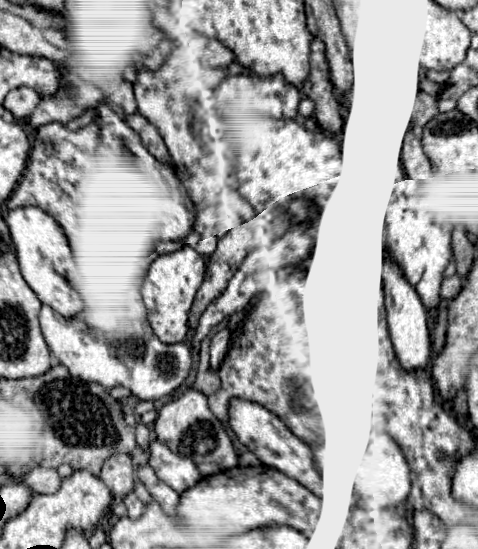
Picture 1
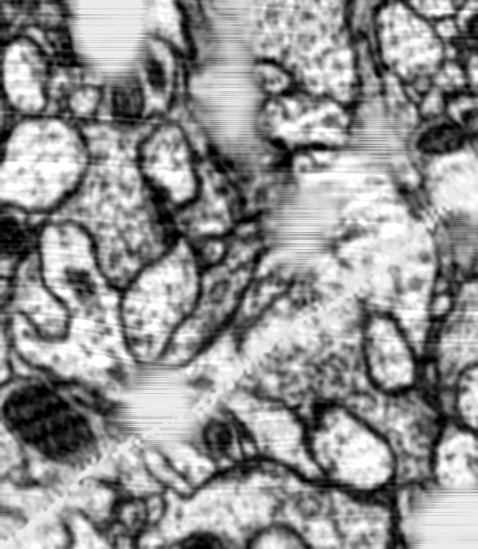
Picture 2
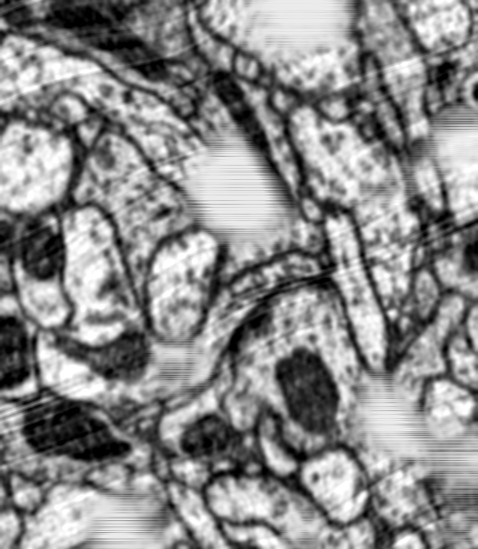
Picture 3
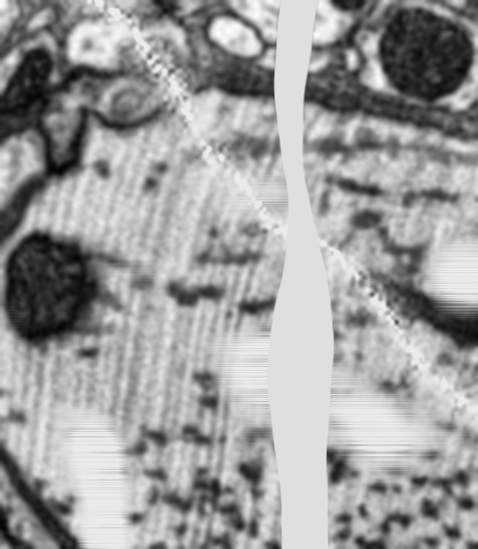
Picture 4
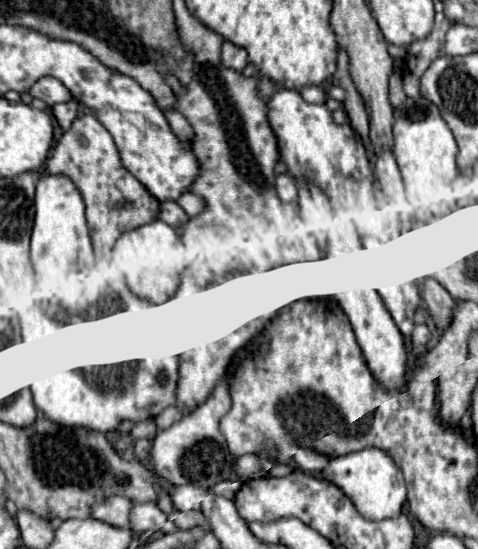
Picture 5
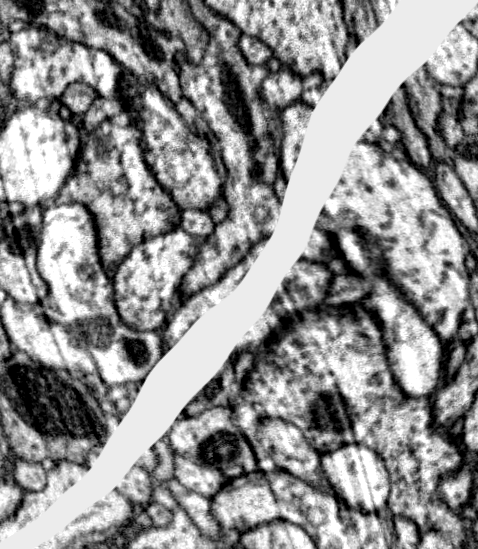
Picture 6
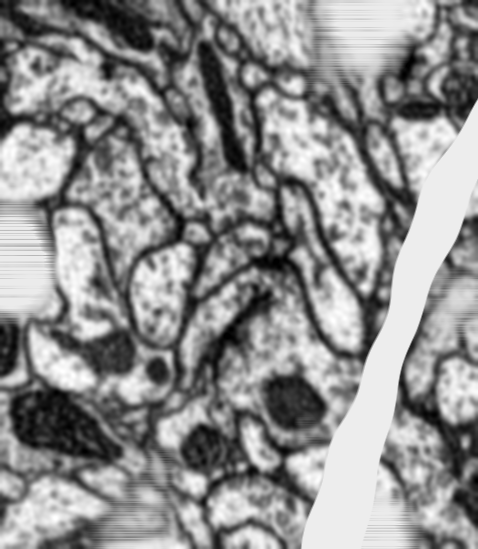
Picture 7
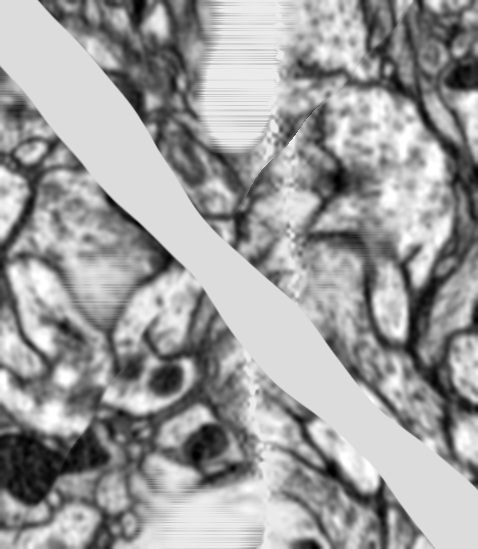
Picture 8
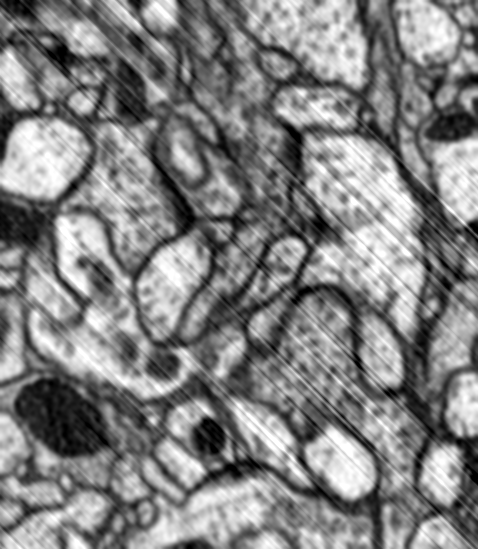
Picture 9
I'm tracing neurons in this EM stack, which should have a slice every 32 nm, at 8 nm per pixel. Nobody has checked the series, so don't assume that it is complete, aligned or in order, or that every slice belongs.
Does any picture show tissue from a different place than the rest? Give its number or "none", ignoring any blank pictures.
4

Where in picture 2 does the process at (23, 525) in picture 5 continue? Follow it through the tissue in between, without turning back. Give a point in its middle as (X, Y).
(28, 501)

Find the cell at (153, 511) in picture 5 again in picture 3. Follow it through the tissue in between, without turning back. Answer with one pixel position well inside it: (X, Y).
(142, 482)

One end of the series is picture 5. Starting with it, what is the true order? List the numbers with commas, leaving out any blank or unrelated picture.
5, 3, 7, 6, 1, 8, 9, 2

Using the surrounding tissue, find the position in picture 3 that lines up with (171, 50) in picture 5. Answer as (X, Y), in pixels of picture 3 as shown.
(187, 63)

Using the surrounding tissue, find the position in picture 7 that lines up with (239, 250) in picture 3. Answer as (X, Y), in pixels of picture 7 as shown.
(216, 259)

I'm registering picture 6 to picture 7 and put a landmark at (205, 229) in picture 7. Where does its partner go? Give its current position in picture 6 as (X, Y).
(204, 218)

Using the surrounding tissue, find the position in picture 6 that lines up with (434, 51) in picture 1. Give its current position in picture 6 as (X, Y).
(445, 64)

